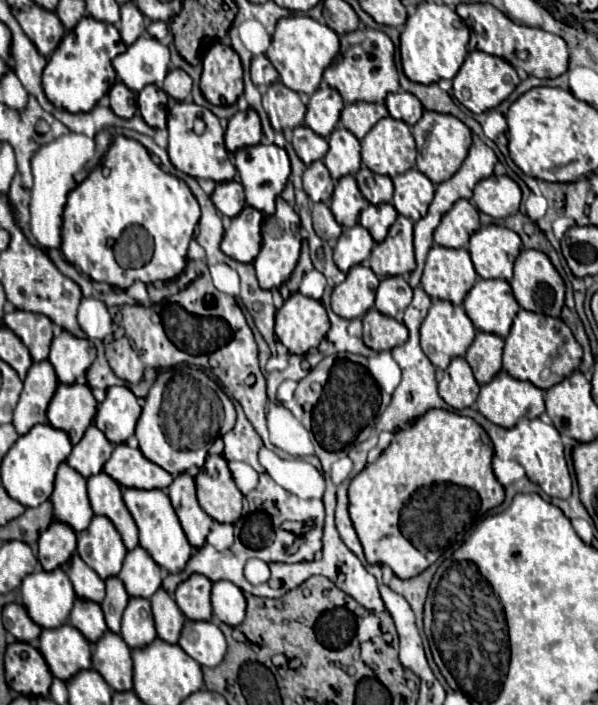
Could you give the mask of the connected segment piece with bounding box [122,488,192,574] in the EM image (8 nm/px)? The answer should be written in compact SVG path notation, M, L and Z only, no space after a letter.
M122 488L122 496L124 496L124 502L126 502L136 526L138 526L140 546L166 572L170 572L170 574L182 572L186 568L186 562L192 556L192 546L188 544L188 540L182 532L178 516L176 516L176 512L170 504L170 498L162 490L142 492L142 490L136 490L136 488Z

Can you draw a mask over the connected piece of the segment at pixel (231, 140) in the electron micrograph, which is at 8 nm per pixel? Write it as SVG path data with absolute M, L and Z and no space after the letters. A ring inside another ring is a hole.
M248 108L246 112L236 112L228 120L228 128L224 134L228 152L236 152L242 148L256 146L260 142L260 138L262 138L260 118L252 108Z

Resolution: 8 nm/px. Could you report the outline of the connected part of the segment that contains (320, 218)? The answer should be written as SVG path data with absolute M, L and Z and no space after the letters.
M314 204L312 208L312 220L314 220L314 232L322 240L336 240L342 232L342 226L336 222L334 214L326 204Z

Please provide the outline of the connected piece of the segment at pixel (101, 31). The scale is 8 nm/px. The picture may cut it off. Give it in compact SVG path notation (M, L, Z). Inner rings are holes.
M84 16L76 24L76 28L64 36L60 46L50 56L48 66L44 68L42 86L46 98L56 108L62 108L66 112L90 112L116 82L112 58L122 52L126 52L126 44L122 42L118 30L112 24L104 24L94 20L92 16Z

